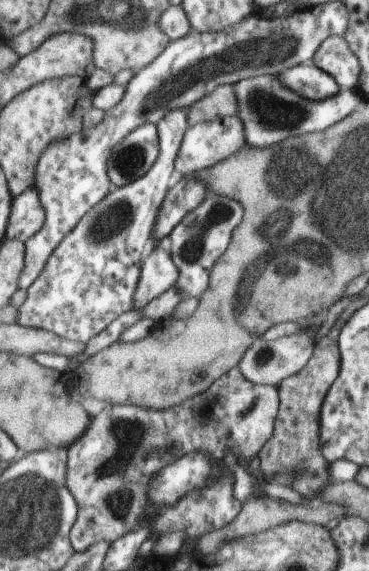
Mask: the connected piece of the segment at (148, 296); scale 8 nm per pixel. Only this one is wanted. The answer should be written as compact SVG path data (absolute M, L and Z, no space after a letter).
M159 242L159 245L149 247L143 259L139 290L134 298L133 310L145 307L164 294L171 286L176 285L178 277L179 270L167 244L162 245Z

